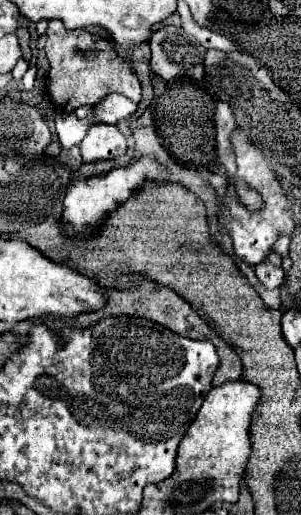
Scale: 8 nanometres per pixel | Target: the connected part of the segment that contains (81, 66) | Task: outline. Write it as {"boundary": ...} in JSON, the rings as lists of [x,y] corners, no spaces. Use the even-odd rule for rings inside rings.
{"boundary":[[[49,21],[47,27],[47,59],[49,59],[49,71],[47,73],[47,93],[51,97],[51,103],[61,113],[73,113],[75,109],[83,105],[95,105],[109,93],[121,93],[129,97],[131,101],[141,101],[141,83],[133,69],[111,49],[111,45],[87,33],[85,29],[67,33],[63,31],[63,23]]]}

